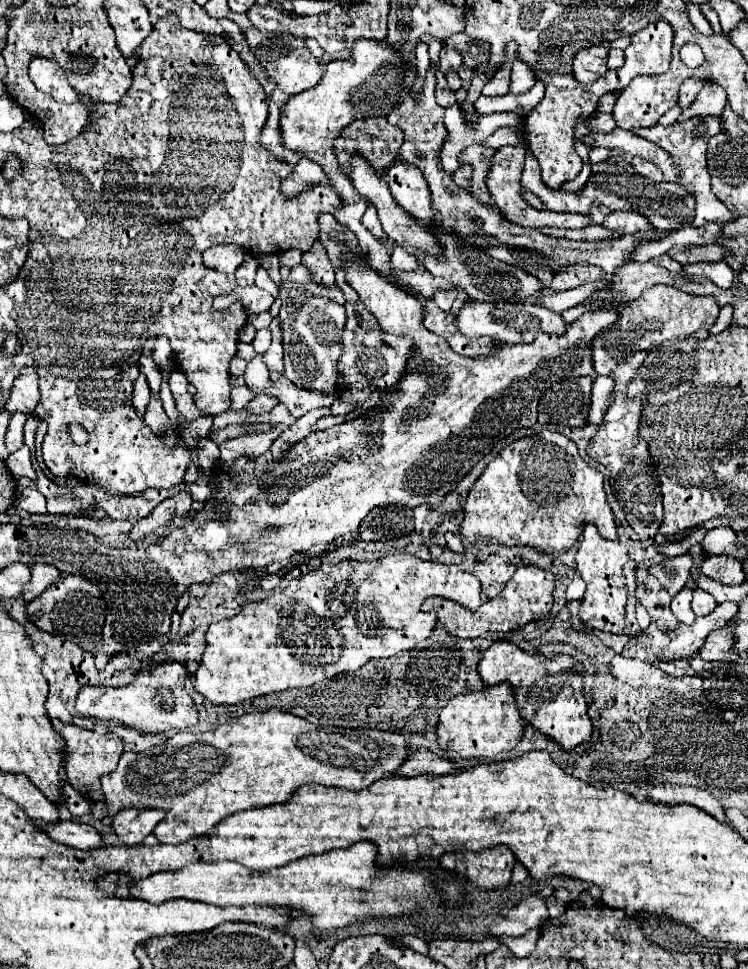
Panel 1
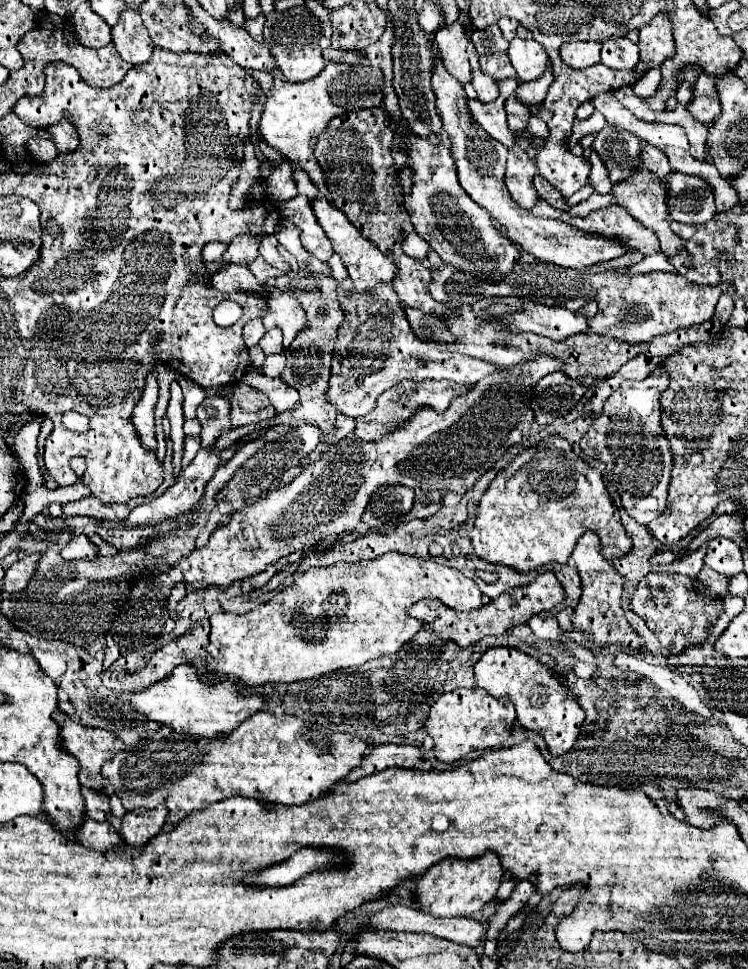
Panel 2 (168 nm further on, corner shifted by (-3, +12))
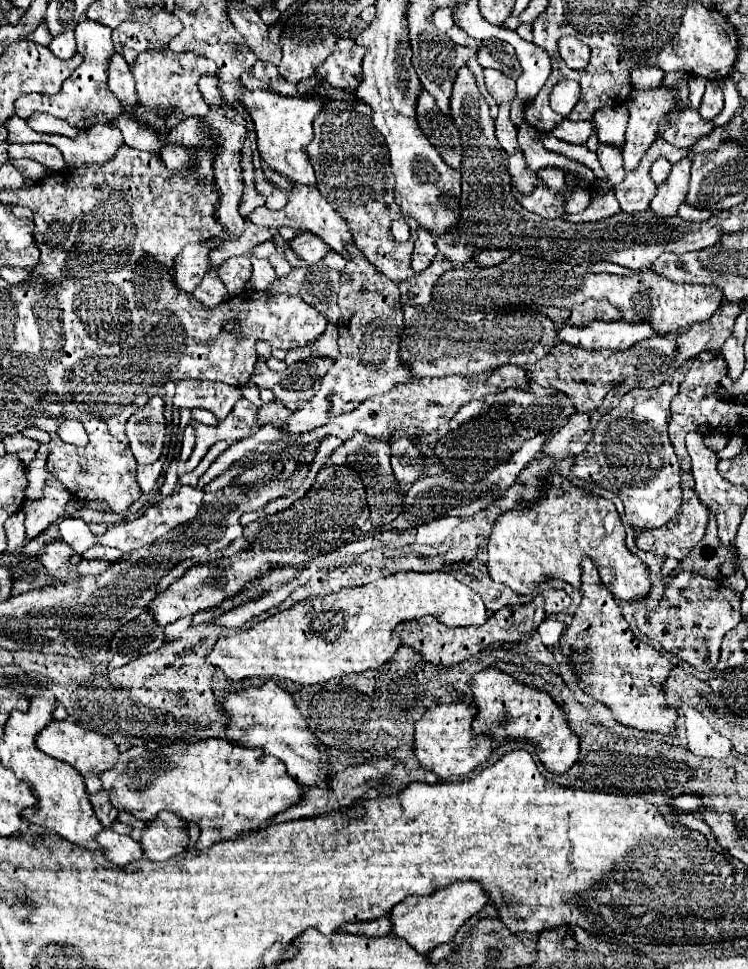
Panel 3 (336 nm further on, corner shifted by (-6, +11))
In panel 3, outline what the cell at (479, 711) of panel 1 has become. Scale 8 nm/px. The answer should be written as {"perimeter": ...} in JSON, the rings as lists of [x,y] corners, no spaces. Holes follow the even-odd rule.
{"perimeter":[[[465,703],[431,705],[423,717],[415,721],[413,751],[425,771],[433,771],[441,781],[457,781],[489,759],[493,751],[491,739],[487,735],[475,735],[471,729],[475,713],[475,707]]]}

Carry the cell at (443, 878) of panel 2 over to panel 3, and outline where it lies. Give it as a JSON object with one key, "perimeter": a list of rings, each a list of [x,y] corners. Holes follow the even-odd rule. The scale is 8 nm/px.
{"perimeter":[[[453,881],[449,887],[431,897],[407,897],[389,913],[391,935],[405,939],[415,951],[429,953],[431,949],[449,943],[459,927],[487,905],[487,893],[477,881]]]}

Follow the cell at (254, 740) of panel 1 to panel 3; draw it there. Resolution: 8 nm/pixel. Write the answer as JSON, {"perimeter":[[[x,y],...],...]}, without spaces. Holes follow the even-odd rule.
{"perimeter":[[[207,739],[193,745],[165,745],[159,749],[137,745],[123,751],[115,767],[99,775],[99,779],[111,801],[117,801],[117,811],[143,811],[143,821],[155,819],[159,811],[173,811],[181,819],[197,823],[201,829],[201,841],[197,841],[195,847],[199,849],[205,849],[219,839],[235,839],[235,835],[261,827],[279,811],[293,807],[305,791],[287,775],[282,761],[264,754],[259,748],[248,749],[227,739]]]}

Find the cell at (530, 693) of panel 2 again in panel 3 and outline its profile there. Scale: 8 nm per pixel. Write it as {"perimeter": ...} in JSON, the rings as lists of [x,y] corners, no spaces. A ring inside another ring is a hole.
{"perimeter":[[[493,667],[473,677],[471,693],[475,693],[473,701],[477,707],[477,717],[473,721],[475,735],[489,735],[495,741],[531,741],[545,769],[555,775],[561,775],[573,767],[579,755],[579,739],[565,723],[563,709],[547,693],[521,685],[511,675],[505,675]]]}

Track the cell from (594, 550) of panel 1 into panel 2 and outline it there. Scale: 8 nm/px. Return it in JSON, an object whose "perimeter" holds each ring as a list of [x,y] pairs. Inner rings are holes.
{"perimeter":[[[584,532],[582,538],[578,540],[572,556],[576,560],[576,568],[578,568],[578,574],[582,578],[582,596],[580,596],[578,606],[574,608],[572,624],[576,628],[584,630],[586,634],[590,634],[598,646],[614,642],[620,646],[630,644],[630,648],[642,648],[638,634],[632,630],[632,626],[628,624],[624,610],[622,610],[624,578],[616,572],[612,560],[604,558],[602,542],[596,536],[596,532]]]}

